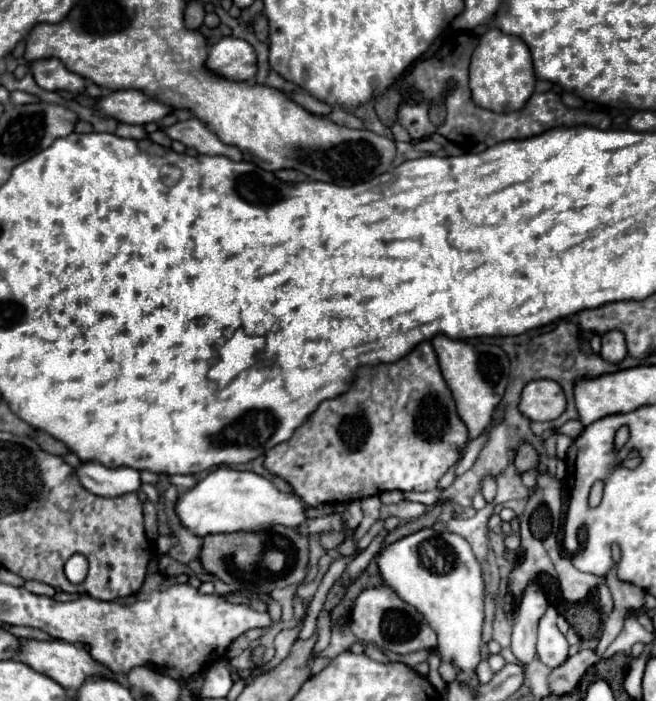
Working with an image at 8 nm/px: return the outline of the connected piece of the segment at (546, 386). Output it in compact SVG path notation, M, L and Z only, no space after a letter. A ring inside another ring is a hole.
M533 380L521 392L519 410L531 422L553 420L565 410L565 396L561 386L553 380Z

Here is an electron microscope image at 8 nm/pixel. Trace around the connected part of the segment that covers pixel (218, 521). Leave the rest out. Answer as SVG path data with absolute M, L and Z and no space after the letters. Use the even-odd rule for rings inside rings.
M217 468L199 480L191 490L183 492L175 504L181 526L195 536L239 532L239 530L261 530L271 524L283 524L289 528L305 526L309 532L341 530L341 514L331 516L305 516L305 502L299 496L279 492L267 478L255 472L239 472L231 468Z

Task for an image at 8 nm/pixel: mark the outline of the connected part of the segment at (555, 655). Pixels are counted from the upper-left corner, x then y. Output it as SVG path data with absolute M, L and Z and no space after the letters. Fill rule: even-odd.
M549 606L543 618L539 620L539 638L537 638L537 656L543 664L557 668L567 660L567 640L557 628L557 610Z

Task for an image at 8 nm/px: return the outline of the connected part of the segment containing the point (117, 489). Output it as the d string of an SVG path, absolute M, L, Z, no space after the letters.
M83 462L75 468L79 484L97 496L121 496L137 492L141 486L139 472L133 468L107 468L99 462Z

